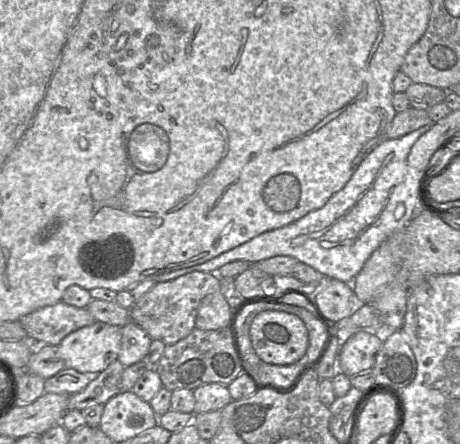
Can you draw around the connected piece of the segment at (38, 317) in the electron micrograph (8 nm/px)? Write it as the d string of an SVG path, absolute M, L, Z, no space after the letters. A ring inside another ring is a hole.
M59 302L31 312L21 317L19 322L35 349L38 345L58 346L72 332L96 321L87 308Z

